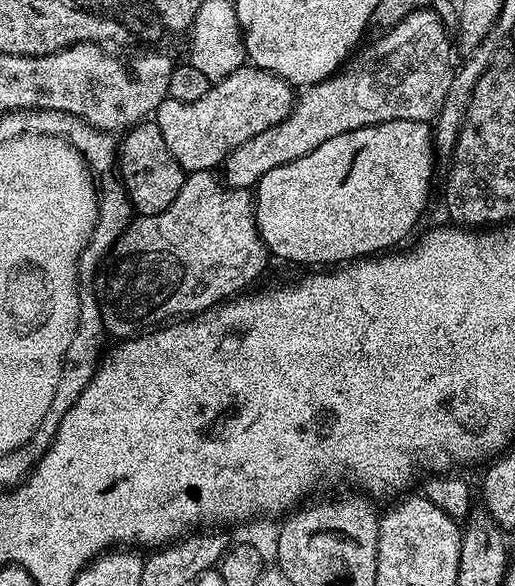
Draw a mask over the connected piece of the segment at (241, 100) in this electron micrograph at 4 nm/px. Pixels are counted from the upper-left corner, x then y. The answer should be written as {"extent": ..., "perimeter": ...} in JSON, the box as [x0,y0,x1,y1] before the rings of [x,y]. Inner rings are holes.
{"extent":[153,64,296,172],"perimeter":[[[244,64],[214,83],[205,96],[192,103],[164,98],[155,110],[153,120],[157,128],[161,128],[161,136],[169,152],[173,152],[173,160],[181,164],[184,172],[214,171],[222,167],[233,148],[245,144],[245,140],[257,136],[257,132],[281,124],[281,120],[289,116],[296,97],[296,91],[284,78],[270,74],[260,66]]]}

